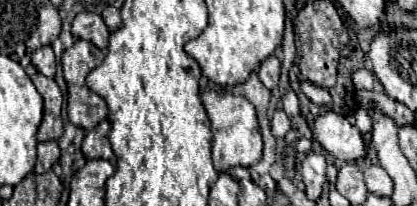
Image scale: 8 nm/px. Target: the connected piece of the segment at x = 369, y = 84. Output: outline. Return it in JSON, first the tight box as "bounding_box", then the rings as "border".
{"bounding_box":[353,69,377,91],"border":[[[359,69],[353,73],[353,85],[355,85],[355,89],[373,91],[377,87],[377,81],[375,81],[373,73],[369,73],[367,69]]]}

